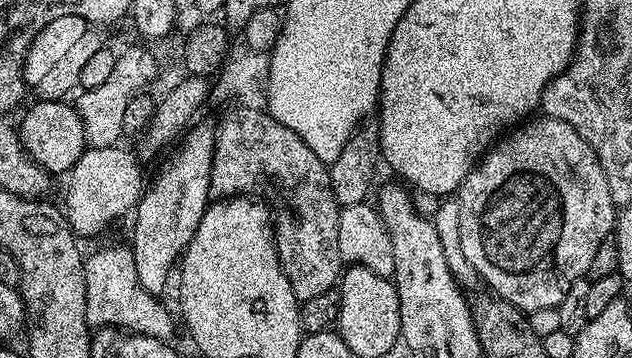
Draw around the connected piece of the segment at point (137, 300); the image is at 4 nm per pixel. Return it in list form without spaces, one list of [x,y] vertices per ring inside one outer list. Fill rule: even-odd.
[[[112,244],[109,248],[100,248],[92,257],[84,260],[85,286],[86,286],[86,310],[89,321],[96,324],[125,324],[125,329],[142,336],[153,336],[159,340],[167,341],[172,332],[172,316],[159,304],[157,297],[149,293],[138,282],[138,270],[134,262],[134,254],[131,247],[120,244]]]

